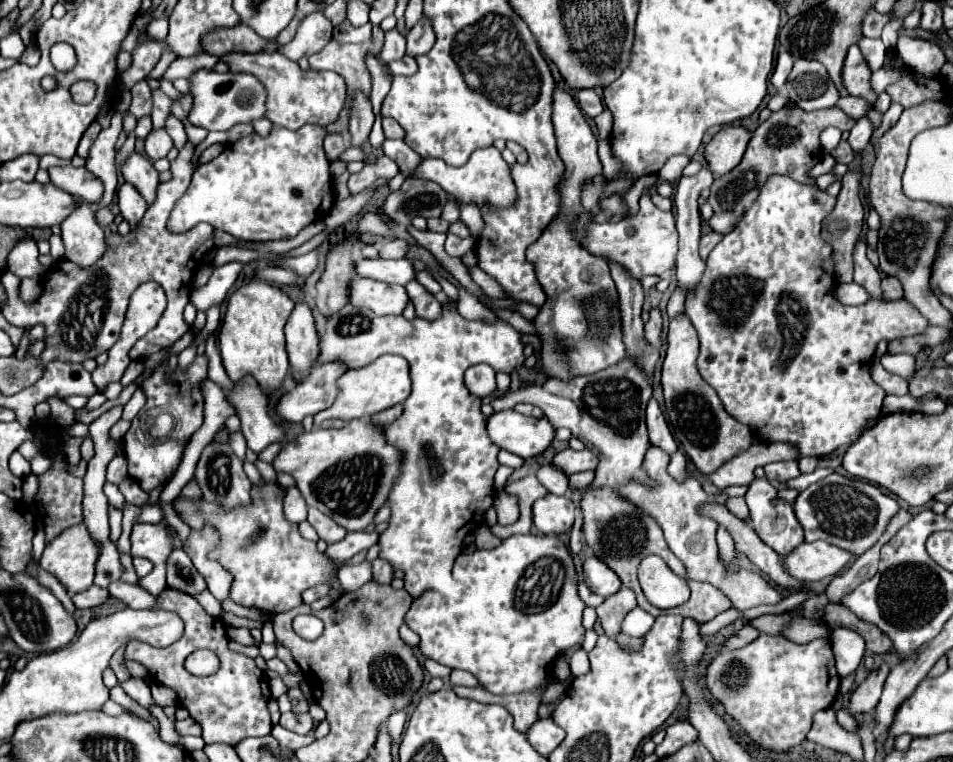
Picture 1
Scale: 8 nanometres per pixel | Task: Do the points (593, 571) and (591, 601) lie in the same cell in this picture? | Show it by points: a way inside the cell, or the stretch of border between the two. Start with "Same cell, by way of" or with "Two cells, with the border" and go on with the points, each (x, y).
Two cells, with the border (584, 582), (594, 593), (597, 593), (598, 595), (601, 595), (604, 598)

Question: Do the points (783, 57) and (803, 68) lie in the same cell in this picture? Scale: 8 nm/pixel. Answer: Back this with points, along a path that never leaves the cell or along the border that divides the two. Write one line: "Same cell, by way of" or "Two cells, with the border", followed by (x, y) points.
Two cells, with the border (783, 89), (786, 84), (786, 81), (788, 80), (788, 77), (790, 76), (791, 70), (793, 69), (795, 59)

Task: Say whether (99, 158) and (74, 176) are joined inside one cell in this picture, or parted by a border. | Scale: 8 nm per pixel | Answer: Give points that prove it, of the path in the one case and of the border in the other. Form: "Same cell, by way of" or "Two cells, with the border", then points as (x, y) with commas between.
Two cells, with the border (85, 167), (96, 177), (99, 177), (104, 186), (103, 196), (95, 206)

